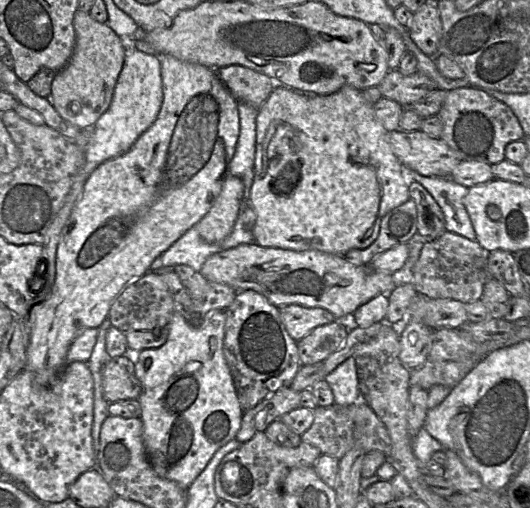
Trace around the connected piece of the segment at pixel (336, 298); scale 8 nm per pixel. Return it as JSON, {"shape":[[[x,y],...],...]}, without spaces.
{"shape":[[[255,243],[211,255],[199,272],[208,282],[228,285],[237,292],[256,291],[278,308],[291,304],[319,307],[331,312],[336,319],[353,314],[375,296],[389,294],[397,287],[391,274],[371,271],[369,266],[355,266],[342,255],[267,248]]]}

